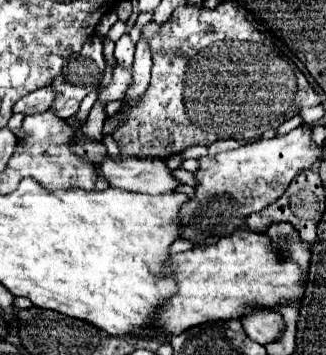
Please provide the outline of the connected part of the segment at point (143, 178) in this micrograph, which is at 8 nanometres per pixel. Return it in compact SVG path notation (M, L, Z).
M111 159L101 163L101 173L109 179L111 187L137 193L173 193L181 185L171 169L161 159Z

